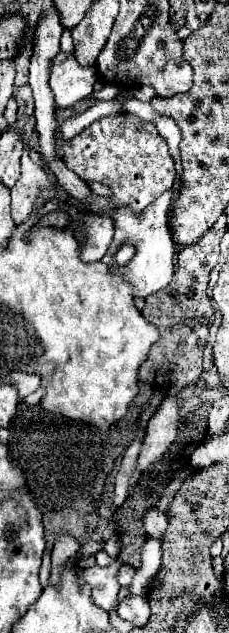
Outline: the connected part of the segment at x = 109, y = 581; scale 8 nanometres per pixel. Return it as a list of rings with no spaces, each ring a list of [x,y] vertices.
[[[116,559],[116,563],[108,567],[92,565],[78,571],[78,579],[84,579],[92,587],[92,601],[106,611],[112,611],[116,607],[116,595],[120,591],[116,571],[120,565],[122,563]]]

